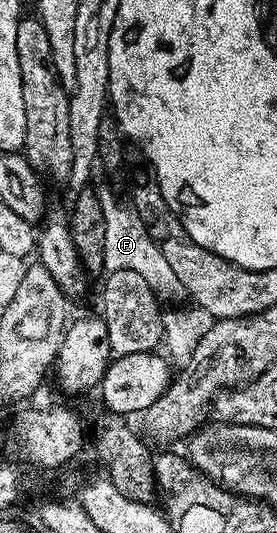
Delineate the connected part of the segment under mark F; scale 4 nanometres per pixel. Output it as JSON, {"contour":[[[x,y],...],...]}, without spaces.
{"contour":[[[108,187],[99,188],[97,195],[99,197],[99,204],[102,205],[103,220],[106,228],[105,256],[103,258],[105,270],[109,272],[117,271],[118,269],[131,269],[134,273],[139,273],[145,278],[146,283],[150,289],[153,289],[157,299],[166,303],[167,301],[176,301],[172,303],[181,302],[178,300],[181,298],[184,299],[187,296],[186,289],[168,264],[158,244],[150,237],[148,231],[146,231],[146,227],[144,227],[143,222],[131,202],[127,200],[120,201],[119,197]]]}

